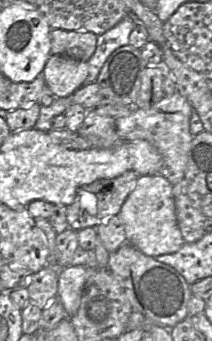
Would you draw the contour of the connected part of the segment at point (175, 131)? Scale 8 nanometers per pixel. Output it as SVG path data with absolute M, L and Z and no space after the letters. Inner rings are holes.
M179 92L164 98L149 109L137 108L131 115L115 120L116 131L121 140L146 140L156 147L162 157L160 174L174 185L186 174L190 147L194 136L190 132L193 107Z

